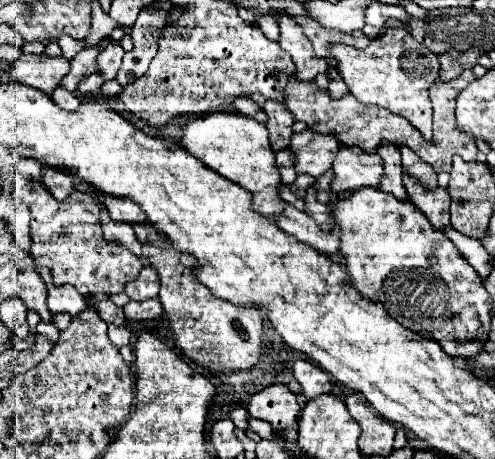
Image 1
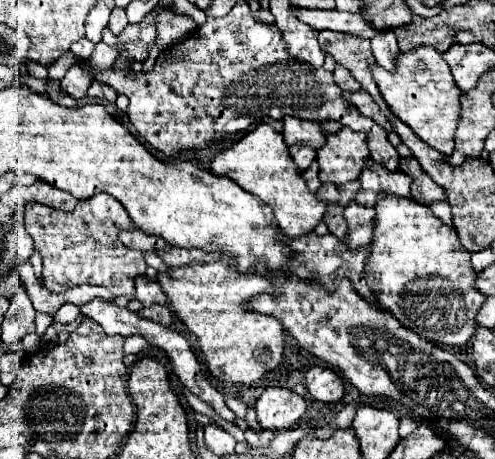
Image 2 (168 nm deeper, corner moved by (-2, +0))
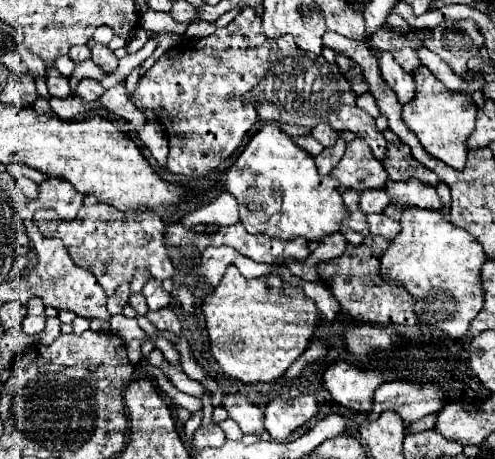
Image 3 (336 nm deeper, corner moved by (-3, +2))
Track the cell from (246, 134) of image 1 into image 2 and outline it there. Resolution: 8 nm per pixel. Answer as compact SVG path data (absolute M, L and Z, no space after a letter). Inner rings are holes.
M269 124L257 126L243 140L219 152L211 160L211 168L213 168L213 174L231 178L241 188L259 196L267 206L271 206L279 232L291 240L313 232L327 212L327 202L309 192L297 164L291 160L291 154L283 144L283 136ZM257 152L263 154L263 160L257 158Z

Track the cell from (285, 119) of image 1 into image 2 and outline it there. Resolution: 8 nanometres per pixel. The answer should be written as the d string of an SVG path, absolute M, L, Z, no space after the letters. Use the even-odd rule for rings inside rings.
M285 116L283 118L285 124L285 144L293 146L311 146L311 148L323 148L323 140L325 140L325 130L321 128L319 122L311 122L311 120L301 120L301 118L293 118L293 116Z

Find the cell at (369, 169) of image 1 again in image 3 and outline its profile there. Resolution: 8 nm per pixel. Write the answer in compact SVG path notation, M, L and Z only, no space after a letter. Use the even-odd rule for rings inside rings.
M410 178L406 182L388 180L384 192L390 198L390 204L384 208L384 214L392 220L400 220L402 206L420 206L420 208L440 208L440 198L432 186L424 186L420 180Z

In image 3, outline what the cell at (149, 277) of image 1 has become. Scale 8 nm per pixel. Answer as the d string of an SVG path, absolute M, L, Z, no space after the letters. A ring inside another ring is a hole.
M154 278L144 284L142 294L146 296L146 302L148 302L150 310L160 310L160 308L164 308L172 302L172 296L162 290L162 282L156 282Z

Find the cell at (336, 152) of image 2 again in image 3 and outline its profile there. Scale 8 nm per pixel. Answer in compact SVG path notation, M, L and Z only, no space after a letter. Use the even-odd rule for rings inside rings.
M362 138L348 142L342 160L330 172L330 176L340 182L340 188L354 188L356 192L366 188L384 188L388 182L382 162L374 158Z

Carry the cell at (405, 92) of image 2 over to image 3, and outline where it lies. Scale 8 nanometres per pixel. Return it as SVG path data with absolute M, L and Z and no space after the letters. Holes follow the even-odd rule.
M418 66L418 70L412 76L416 90L414 98L402 104L404 122L418 136L418 140L428 150L428 154L432 154L434 158L442 160L444 164L456 170L462 170L466 164L466 138L474 130L474 120L478 110L474 100L460 92L442 92L442 84L426 66Z

